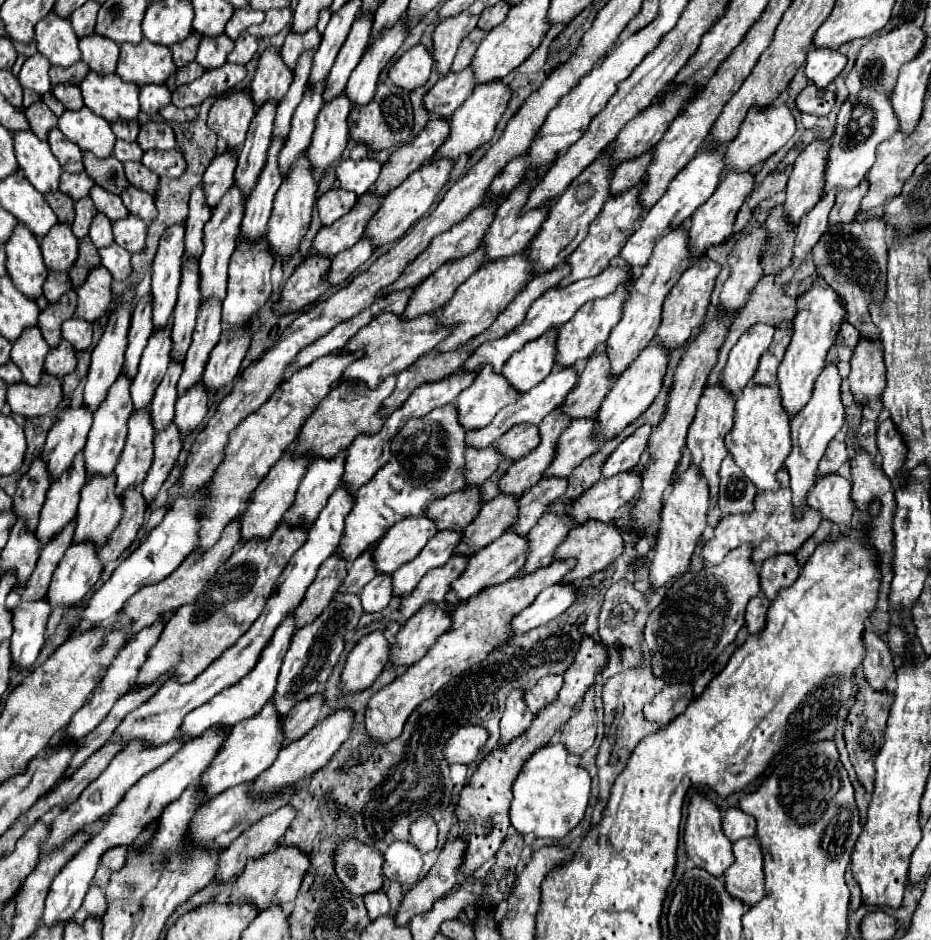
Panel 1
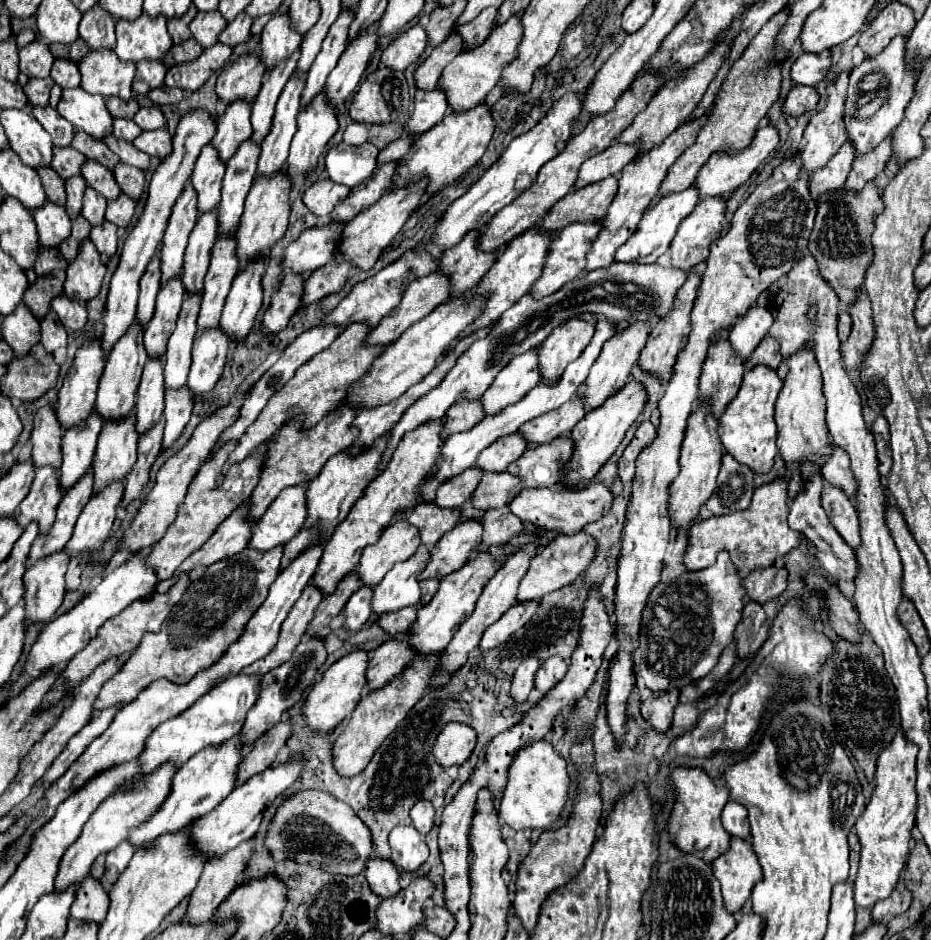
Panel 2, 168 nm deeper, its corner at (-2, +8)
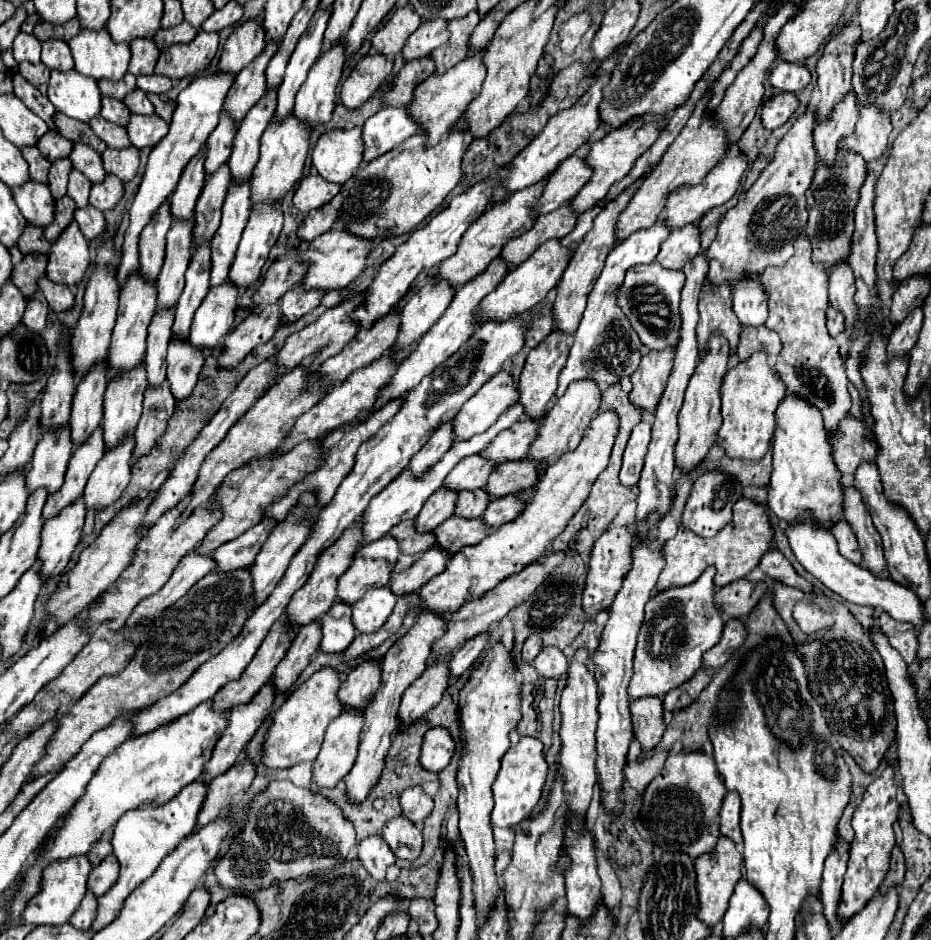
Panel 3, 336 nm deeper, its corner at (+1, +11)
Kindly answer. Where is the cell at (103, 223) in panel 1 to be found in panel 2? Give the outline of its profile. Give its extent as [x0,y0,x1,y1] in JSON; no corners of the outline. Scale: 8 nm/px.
[82,188,106,226]

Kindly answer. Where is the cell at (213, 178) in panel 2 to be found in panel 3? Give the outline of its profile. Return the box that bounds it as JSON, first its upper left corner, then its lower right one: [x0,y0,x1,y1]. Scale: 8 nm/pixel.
[205,113,237,175]

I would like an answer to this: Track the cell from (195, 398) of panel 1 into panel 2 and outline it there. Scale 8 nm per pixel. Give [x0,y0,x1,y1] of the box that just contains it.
[188,326,230,394]

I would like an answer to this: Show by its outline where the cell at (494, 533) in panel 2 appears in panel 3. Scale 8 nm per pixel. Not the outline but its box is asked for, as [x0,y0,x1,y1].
[435,517,491,553]

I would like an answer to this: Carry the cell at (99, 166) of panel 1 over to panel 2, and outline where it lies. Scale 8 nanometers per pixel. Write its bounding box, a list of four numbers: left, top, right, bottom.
[70,130,120,170]

